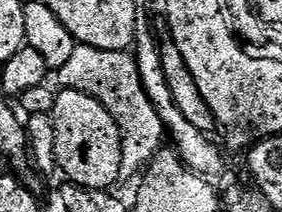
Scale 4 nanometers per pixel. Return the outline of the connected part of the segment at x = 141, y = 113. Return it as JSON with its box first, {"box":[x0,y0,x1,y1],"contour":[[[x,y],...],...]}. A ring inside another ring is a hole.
{"box":[58,44,166,167],"contour":[[[77,44],[70,57],[58,69],[58,85],[60,89],[74,89],[81,95],[88,94],[100,101],[115,117],[122,134],[122,143],[133,151],[128,165],[144,167],[162,148],[160,140],[166,136],[166,128],[153,98],[148,98],[140,82],[140,69],[130,54],[128,51],[111,53],[93,49],[90,45]]]}

